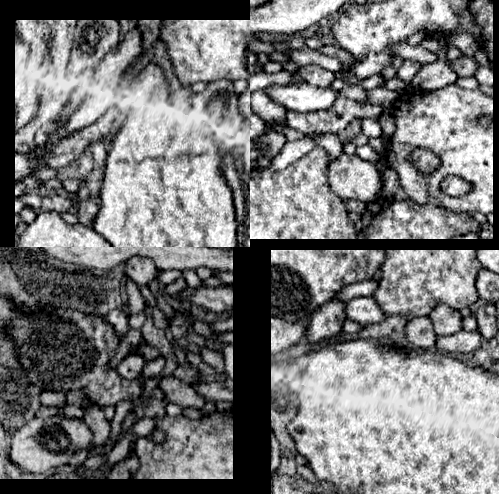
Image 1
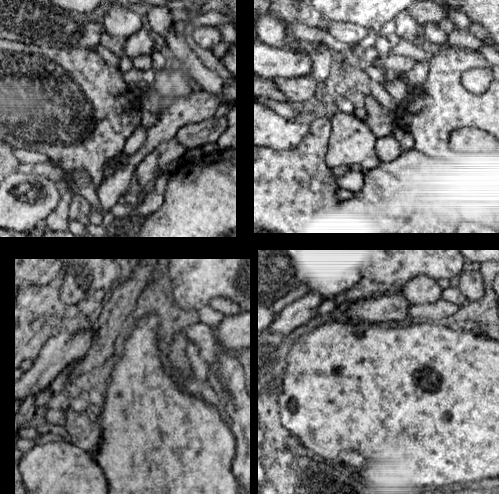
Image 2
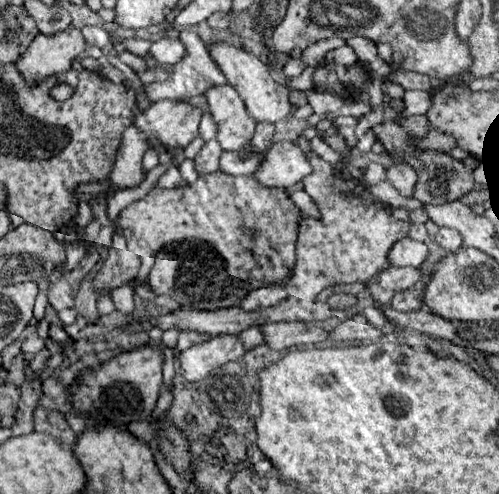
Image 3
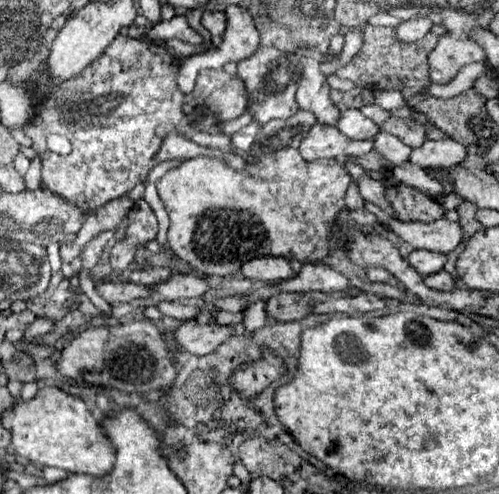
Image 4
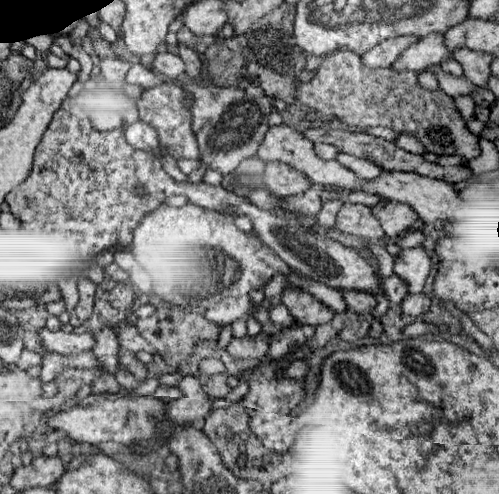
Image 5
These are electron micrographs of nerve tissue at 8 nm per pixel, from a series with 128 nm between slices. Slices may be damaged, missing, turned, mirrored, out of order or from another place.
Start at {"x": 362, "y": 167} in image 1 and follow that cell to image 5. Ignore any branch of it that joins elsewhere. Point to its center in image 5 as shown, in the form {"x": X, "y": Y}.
{"x": 285, "y": 181}

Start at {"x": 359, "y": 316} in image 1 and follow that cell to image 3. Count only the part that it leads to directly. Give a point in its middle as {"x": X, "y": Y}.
{"x": 260, "y": 299}

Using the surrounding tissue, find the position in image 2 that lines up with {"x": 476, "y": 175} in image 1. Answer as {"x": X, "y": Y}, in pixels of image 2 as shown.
{"x": 474, "y": 134}

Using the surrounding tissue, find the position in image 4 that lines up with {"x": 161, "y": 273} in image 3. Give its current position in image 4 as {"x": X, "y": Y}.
{"x": 177, "y": 240}

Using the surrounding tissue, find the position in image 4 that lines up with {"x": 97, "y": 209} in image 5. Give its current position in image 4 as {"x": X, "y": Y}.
{"x": 126, "y": 152}

